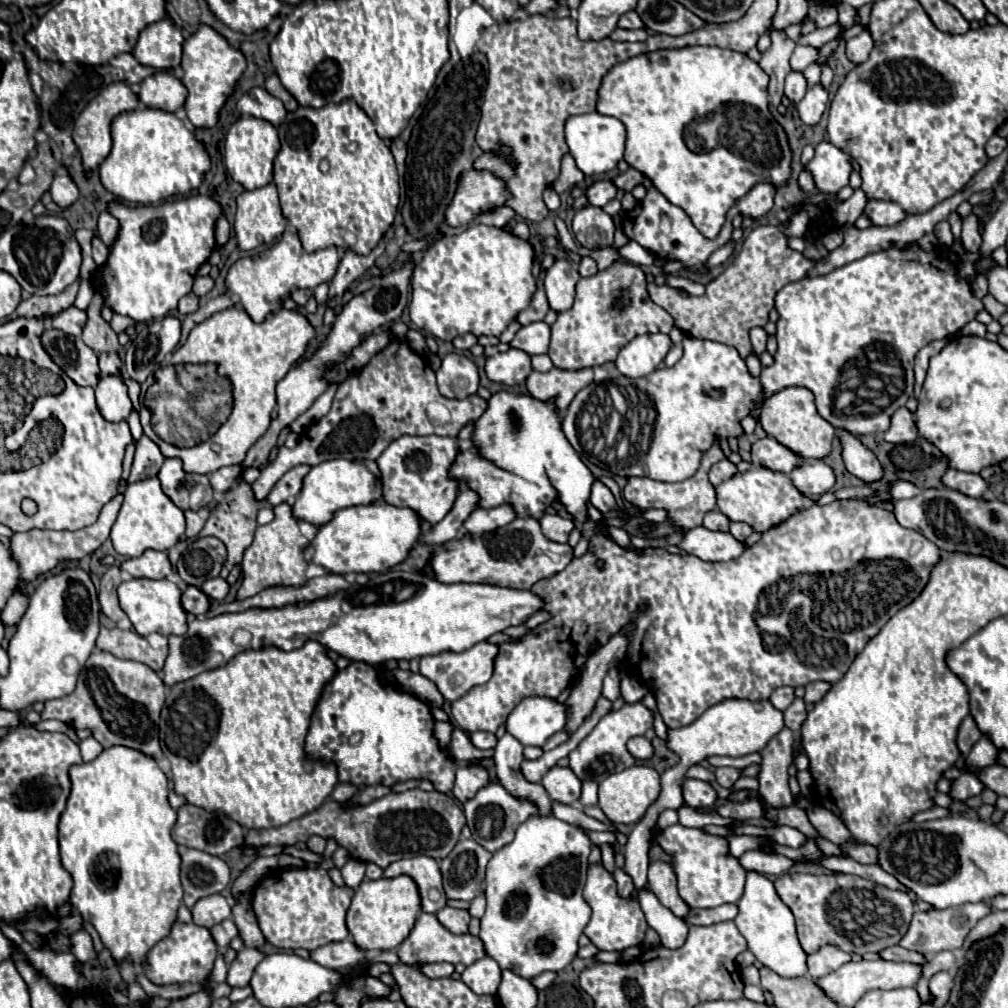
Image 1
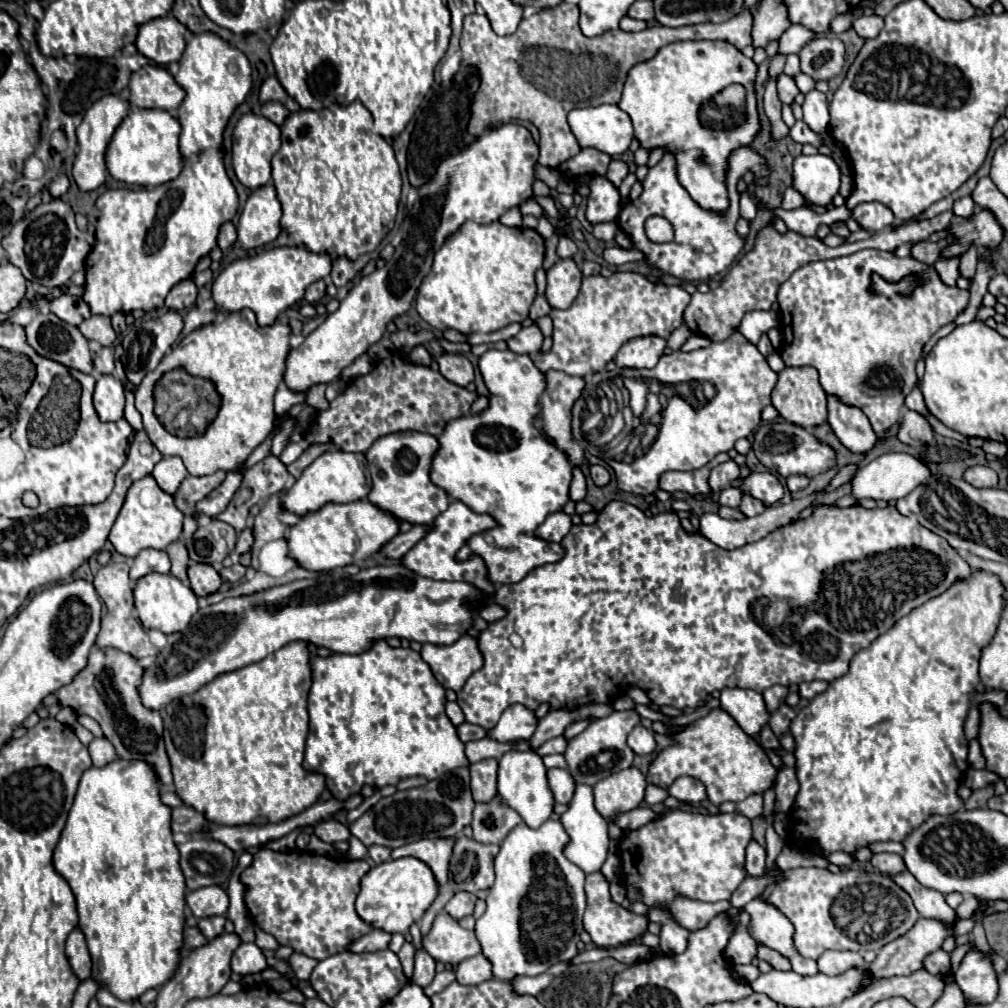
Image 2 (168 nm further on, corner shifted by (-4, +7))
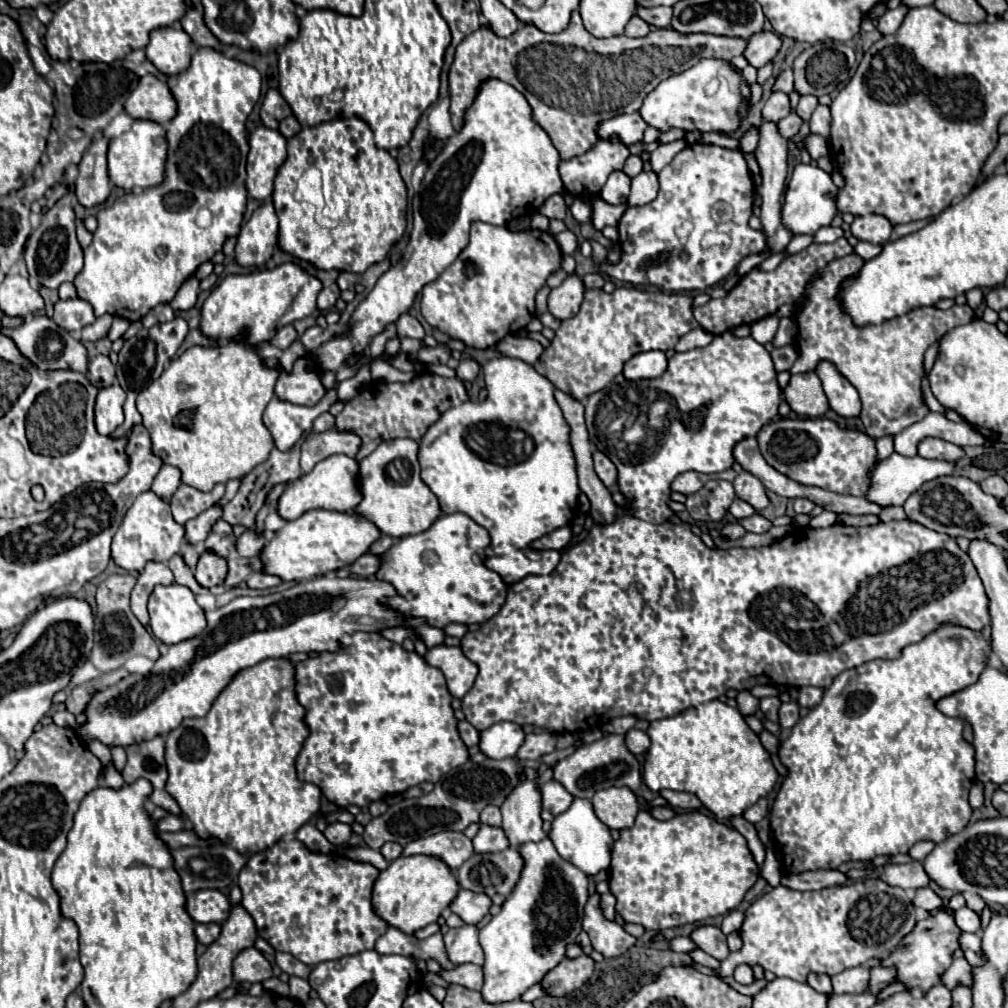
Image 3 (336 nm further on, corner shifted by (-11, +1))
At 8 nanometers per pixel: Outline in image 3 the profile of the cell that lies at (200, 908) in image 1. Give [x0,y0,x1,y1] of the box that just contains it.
[187,891,231,923]

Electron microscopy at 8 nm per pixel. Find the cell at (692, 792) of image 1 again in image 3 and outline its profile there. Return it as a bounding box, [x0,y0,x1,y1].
[659,789,701,811]

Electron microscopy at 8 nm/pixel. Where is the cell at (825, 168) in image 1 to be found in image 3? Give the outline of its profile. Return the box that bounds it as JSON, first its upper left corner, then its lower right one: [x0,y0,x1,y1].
[781,163,837,235]

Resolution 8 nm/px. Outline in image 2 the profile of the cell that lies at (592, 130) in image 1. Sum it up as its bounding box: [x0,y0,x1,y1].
[568,105,634,157]

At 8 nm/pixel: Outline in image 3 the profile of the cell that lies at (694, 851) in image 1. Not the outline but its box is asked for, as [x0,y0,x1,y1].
[609,811,759,931]

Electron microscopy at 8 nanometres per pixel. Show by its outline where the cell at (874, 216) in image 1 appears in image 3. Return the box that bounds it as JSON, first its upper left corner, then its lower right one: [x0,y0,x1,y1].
[851,215,891,245]

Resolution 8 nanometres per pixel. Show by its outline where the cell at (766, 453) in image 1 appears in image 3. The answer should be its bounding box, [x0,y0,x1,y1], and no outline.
[755,417,877,495]

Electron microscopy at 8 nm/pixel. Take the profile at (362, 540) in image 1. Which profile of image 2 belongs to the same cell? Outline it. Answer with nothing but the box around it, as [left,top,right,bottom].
[288,499,400,571]

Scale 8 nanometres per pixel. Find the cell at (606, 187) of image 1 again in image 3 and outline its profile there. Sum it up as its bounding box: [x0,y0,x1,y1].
[623,155,643,177]

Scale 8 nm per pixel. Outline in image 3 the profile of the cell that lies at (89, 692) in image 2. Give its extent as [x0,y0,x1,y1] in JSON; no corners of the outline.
[123,737,181,817]

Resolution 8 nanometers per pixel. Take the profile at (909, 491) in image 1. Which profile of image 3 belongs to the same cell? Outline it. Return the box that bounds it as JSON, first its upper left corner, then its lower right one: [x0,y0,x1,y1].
[867,453,955,507]

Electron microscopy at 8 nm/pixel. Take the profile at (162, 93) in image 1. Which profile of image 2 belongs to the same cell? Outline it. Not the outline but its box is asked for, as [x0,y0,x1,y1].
[130,65,186,113]

